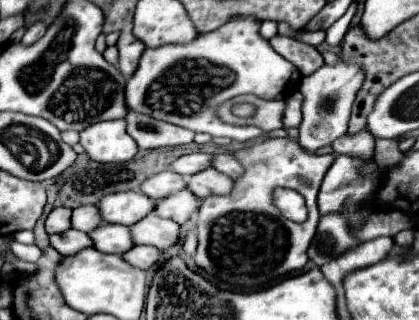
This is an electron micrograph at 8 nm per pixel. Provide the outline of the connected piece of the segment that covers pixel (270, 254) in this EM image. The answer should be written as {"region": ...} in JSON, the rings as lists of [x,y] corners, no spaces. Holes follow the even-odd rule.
{"region":[[[289,137],[265,139],[263,143],[237,149],[233,151],[233,155],[237,157],[237,161],[241,161],[245,171],[239,179],[235,179],[233,191],[229,195],[211,195],[203,199],[195,215],[199,233],[195,261],[201,271],[205,271],[211,279],[223,283],[223,287],[243,291],[273,285],[275,279],[305,267],[307,247],[321,217],[315,203],[317,191],[337,155],[307,153],[307,149],[303,149]],[[275,187],[289,187],[305,197],[309,209],[305,223],[293,223],[285,217],[279,217],[271,201],[271,191]]]}

